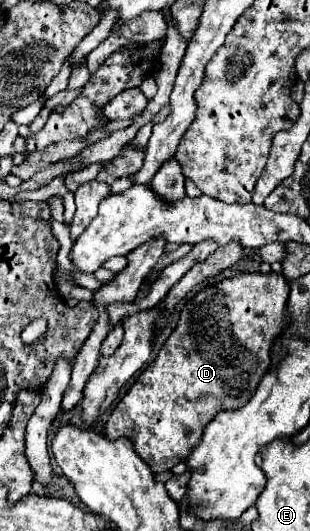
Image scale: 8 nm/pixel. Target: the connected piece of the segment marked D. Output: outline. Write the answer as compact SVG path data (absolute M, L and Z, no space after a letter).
M237 274L197 292L181 310L177 328L153 364L115 406L105 436L129 438L153 474L187 460L203 428L219 410L237 410L267 372L273 340L287 326L289 284L281 274Z

